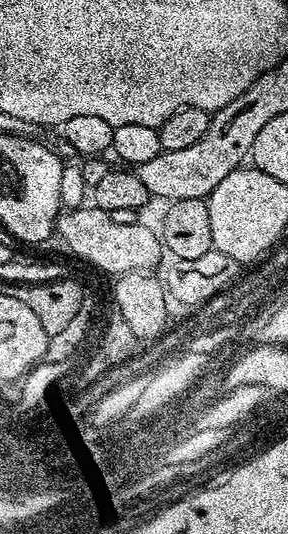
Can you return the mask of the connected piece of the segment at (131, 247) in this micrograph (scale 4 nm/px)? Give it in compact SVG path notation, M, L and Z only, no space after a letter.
M83 206L63 211L56 225L57 235L66 239L66 244L82 260L87 260L99 273L107 269L125 269L128 272L146 272L157 269L164 256L164 249L157 231L145 222L120 226L112 222L109 212L93 206Z

